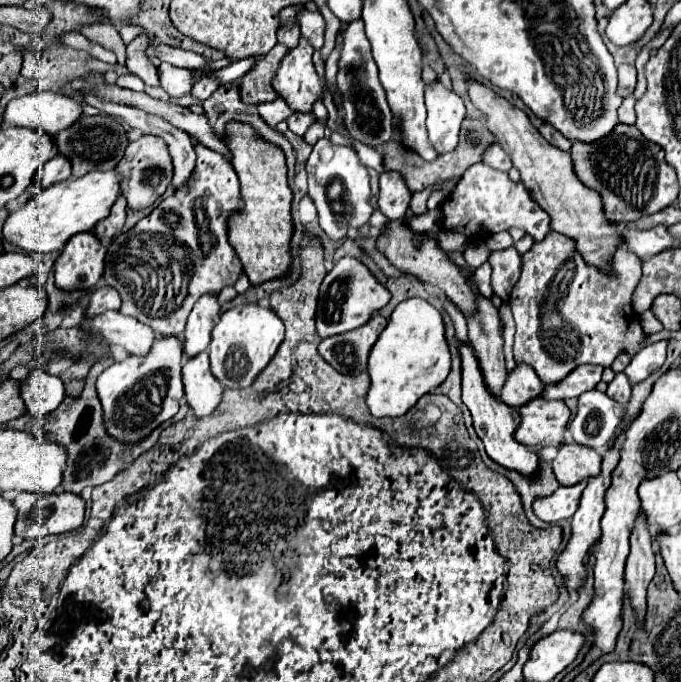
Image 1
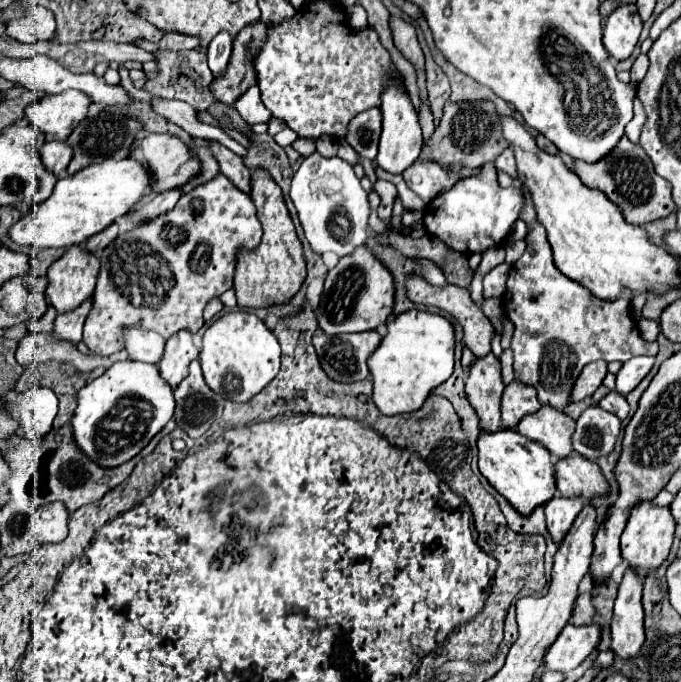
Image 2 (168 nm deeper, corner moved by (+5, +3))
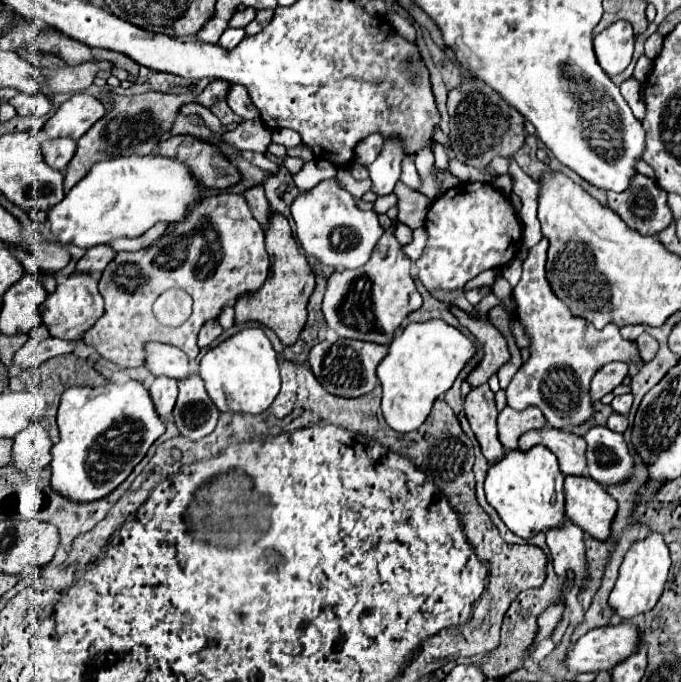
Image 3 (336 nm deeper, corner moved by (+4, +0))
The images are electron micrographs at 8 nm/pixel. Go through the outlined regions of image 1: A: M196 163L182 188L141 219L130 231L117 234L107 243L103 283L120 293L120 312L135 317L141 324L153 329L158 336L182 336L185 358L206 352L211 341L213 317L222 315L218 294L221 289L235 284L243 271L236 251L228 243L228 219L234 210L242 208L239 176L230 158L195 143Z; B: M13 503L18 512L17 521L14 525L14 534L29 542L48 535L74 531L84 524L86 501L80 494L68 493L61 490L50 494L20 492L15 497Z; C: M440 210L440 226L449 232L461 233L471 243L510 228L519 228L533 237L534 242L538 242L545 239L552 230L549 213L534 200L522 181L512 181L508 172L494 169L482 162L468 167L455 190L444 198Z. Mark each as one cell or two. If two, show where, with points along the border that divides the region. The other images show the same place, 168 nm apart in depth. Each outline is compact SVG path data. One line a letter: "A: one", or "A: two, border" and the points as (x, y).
A: two, border (217, 294), (214, 291), (206, 292), (192, 306), (181, 333), (182, 335)
B: one
C: one

